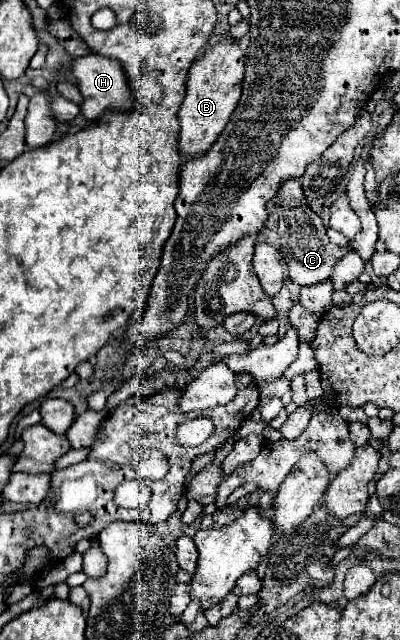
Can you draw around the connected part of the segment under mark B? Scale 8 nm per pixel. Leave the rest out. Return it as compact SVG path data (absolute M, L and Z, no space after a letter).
M232 38L218 42L212 50L206 50L204 56L192 64L186 80L186 96L178 110L178 122L180 122L178 150L184 162L192 160L192 156L202 156L202 152L216 142L216 138L228 124L230 114L234 112L240 100L242 78L244 78L244 52Z

